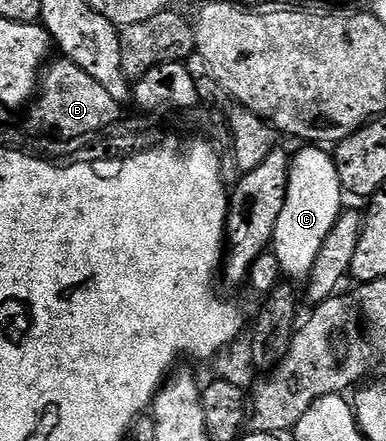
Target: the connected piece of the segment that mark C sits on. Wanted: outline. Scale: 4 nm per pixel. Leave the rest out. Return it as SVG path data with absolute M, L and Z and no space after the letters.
M320 146L301 148L304 149L292 156L286 206L282 206L282 214L278 214L278 226L274 226L270 245L271 255L276 257L281 273L292 282L307 281L318 262L318 250L322 250L322 242L326 242L326 234L330 234L346 201L335 159L329 153L327 156L324 153L327 151Z

